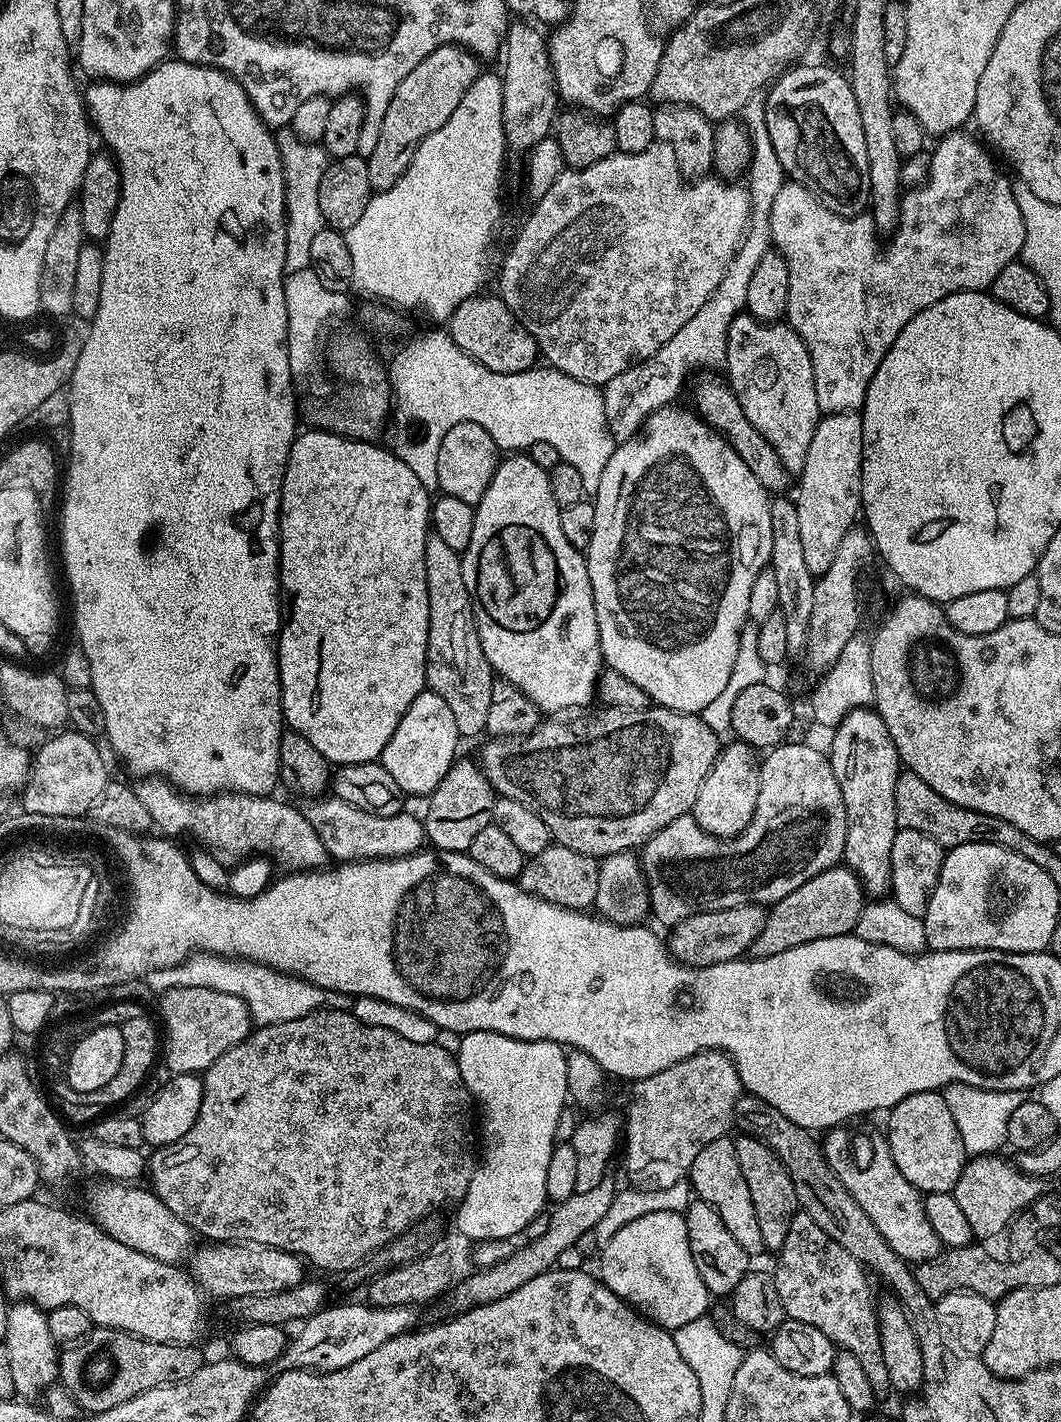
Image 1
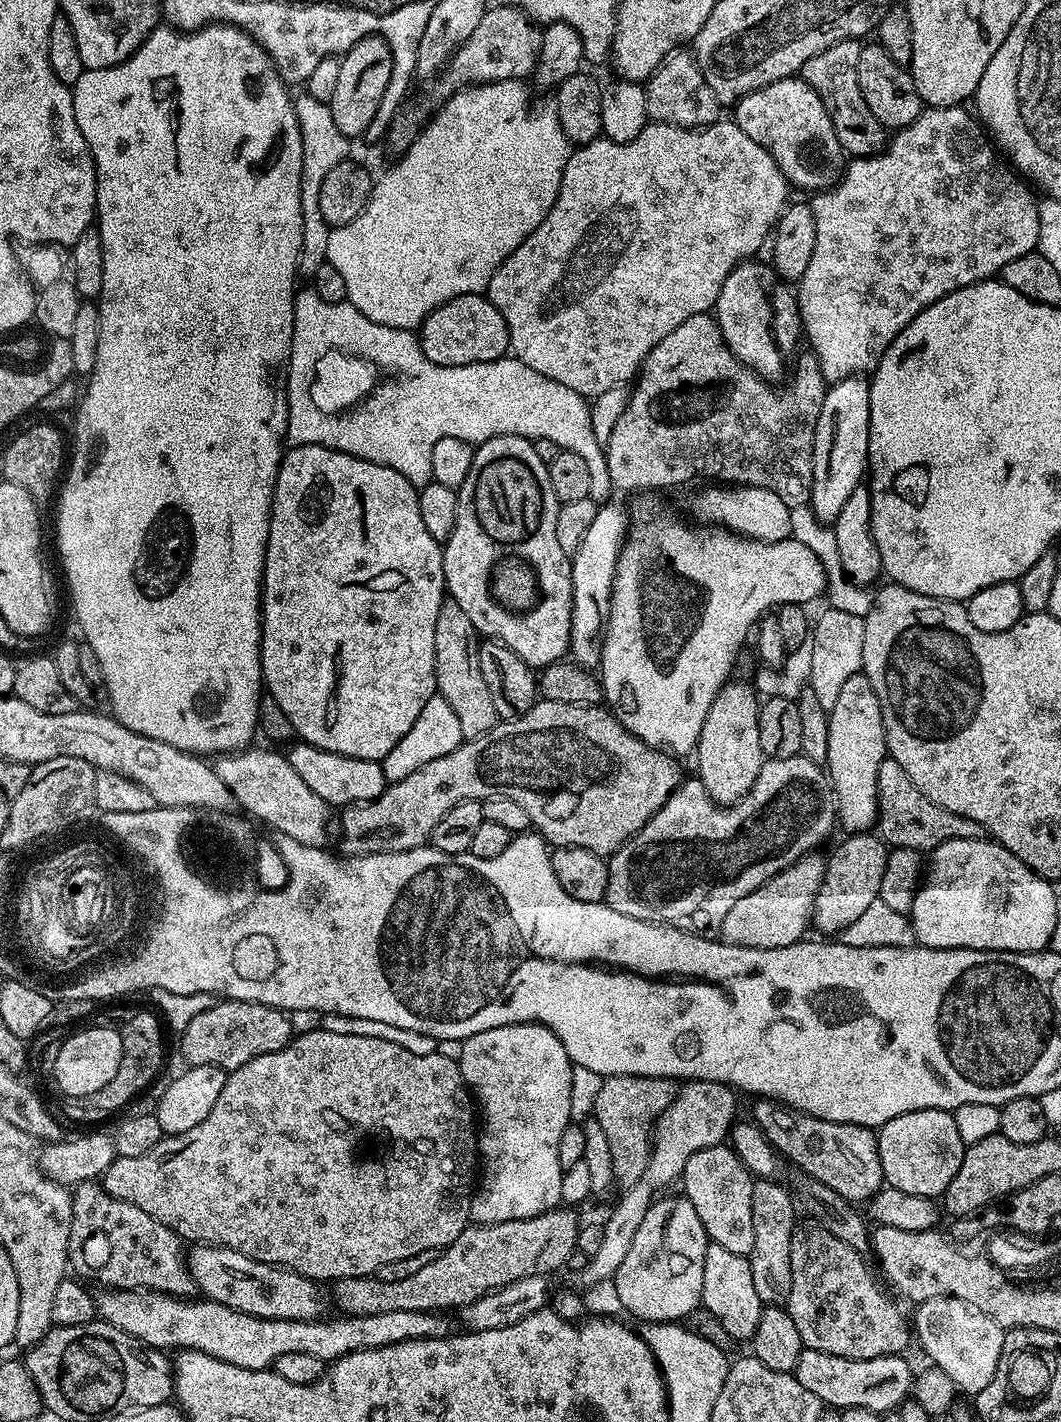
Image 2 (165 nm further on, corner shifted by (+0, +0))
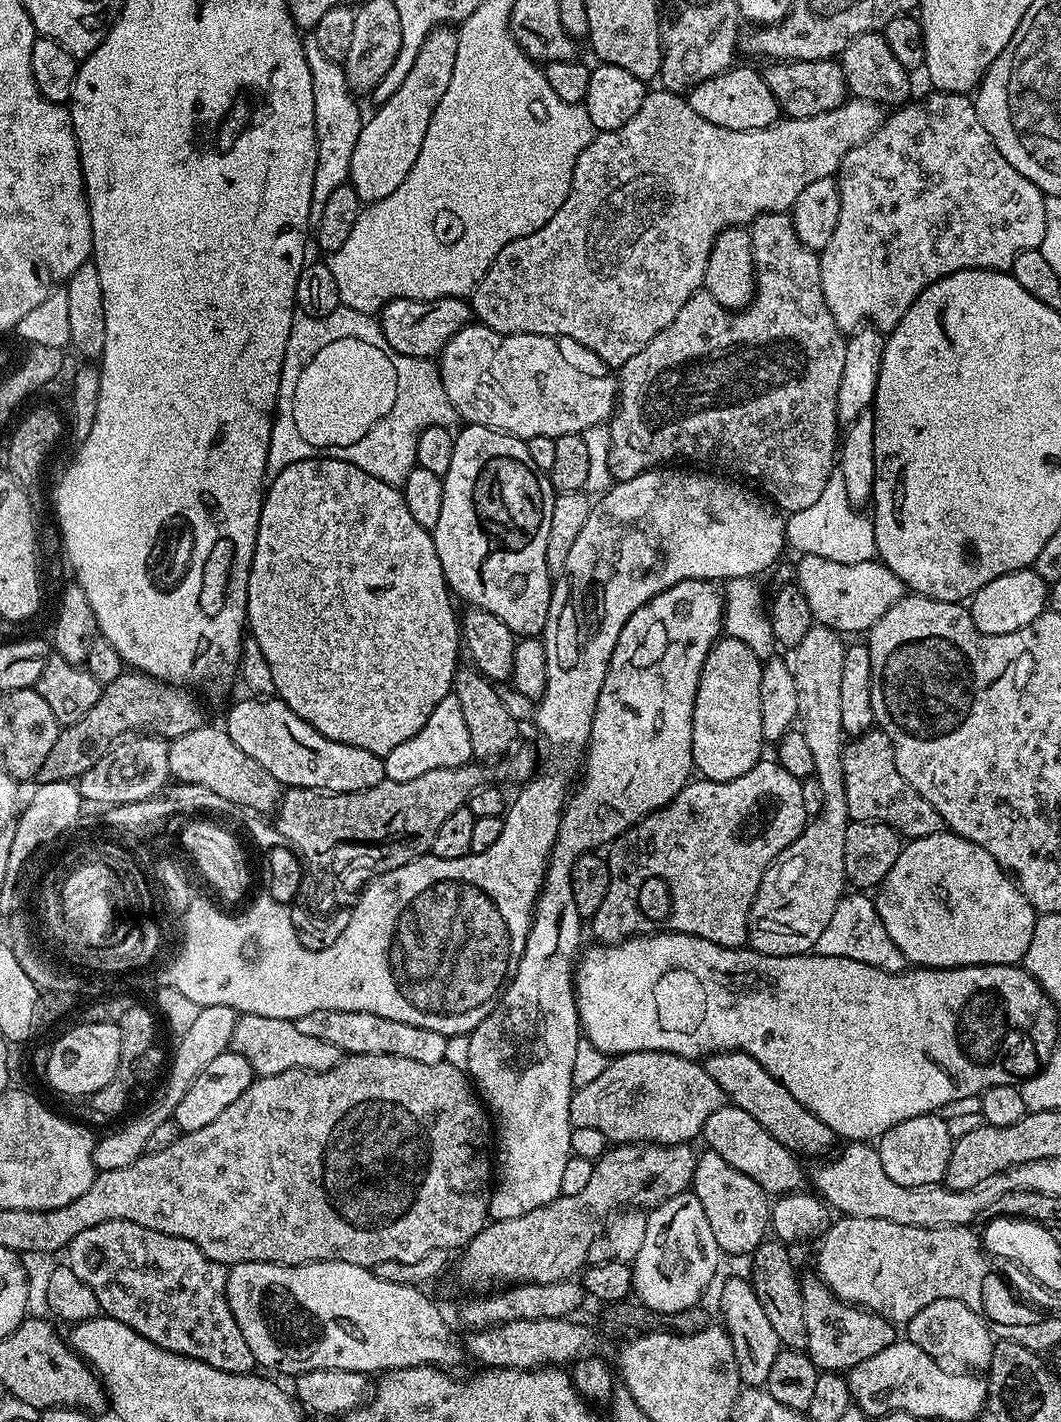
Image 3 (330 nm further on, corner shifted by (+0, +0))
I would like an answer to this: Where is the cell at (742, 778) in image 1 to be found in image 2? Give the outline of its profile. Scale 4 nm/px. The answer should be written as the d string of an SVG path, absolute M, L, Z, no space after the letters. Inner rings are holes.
M725 683L718 690L706 722L702 722L702 734L694 749L698 779L706 790L708 797L718 806L737 804L754 786L758 770L765 762L762 742L758 742L758 714L761 701L751 683Z

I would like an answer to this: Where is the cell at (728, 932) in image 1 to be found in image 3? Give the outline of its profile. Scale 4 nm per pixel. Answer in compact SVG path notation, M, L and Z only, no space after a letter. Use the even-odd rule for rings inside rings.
M813 623L810 630L806 630L806 638L802 638L802 642L798 642L798 646L790 649L790 667L794 674L794 686L798 690L798 731L806 738L806 743L810 745L812 757L814 757L814 778L822 786L822 810L816 816L811 817L808 823L804 825L802 834L794 842L790 842L790 846L786 846L786 850L782 850L779 860L775 860L766 871L764 877L760 880L760 885L756 891L754 902L750 906L750 914L748 915L748 930L746 933L747 943L753 952L761 952L763 956L803 956L811 953L818 938L822 938L822 930L826 930L826 926L830 926L830 918L834 915L834 906L838 906L838 902L845 895L846 877L844 874L844 855L846 854L846 830L850 823L848 811L846 810L846 790L844 789L844 775L842 774L842 758L844 757L844 746L846 743L846 733L842 726L842 709L840 709L840 687L842 687L842 662L844 661L844 650L846 647L841 633L835 632L833 628L827 628L825 624Z

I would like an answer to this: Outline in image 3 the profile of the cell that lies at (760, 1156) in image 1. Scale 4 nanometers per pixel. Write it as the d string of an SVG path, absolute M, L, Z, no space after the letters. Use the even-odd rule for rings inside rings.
M776 1238L765 1239L756 1247L752 1260L752 1289L758 1294L758 1302L762 1302L762 1310L766 1310L766 1318L770 1318L770 1326L774 1326L774 1334L778 1334L781 1345L785 1349L807 1349L806 1322L802 1315L801 1281L796 1280L796 1272L792 1269L792 1256L789 1250Z

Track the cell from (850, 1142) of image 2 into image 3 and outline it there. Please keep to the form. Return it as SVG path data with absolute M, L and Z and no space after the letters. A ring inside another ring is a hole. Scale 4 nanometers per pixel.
M716 1052L703 1061L706 1074L722 1086L727 1103L741 1107L776 1141L793 1153L826 1156L833 1151L836 1135L816 1115L810 1114L773 1075L745 1052Z

